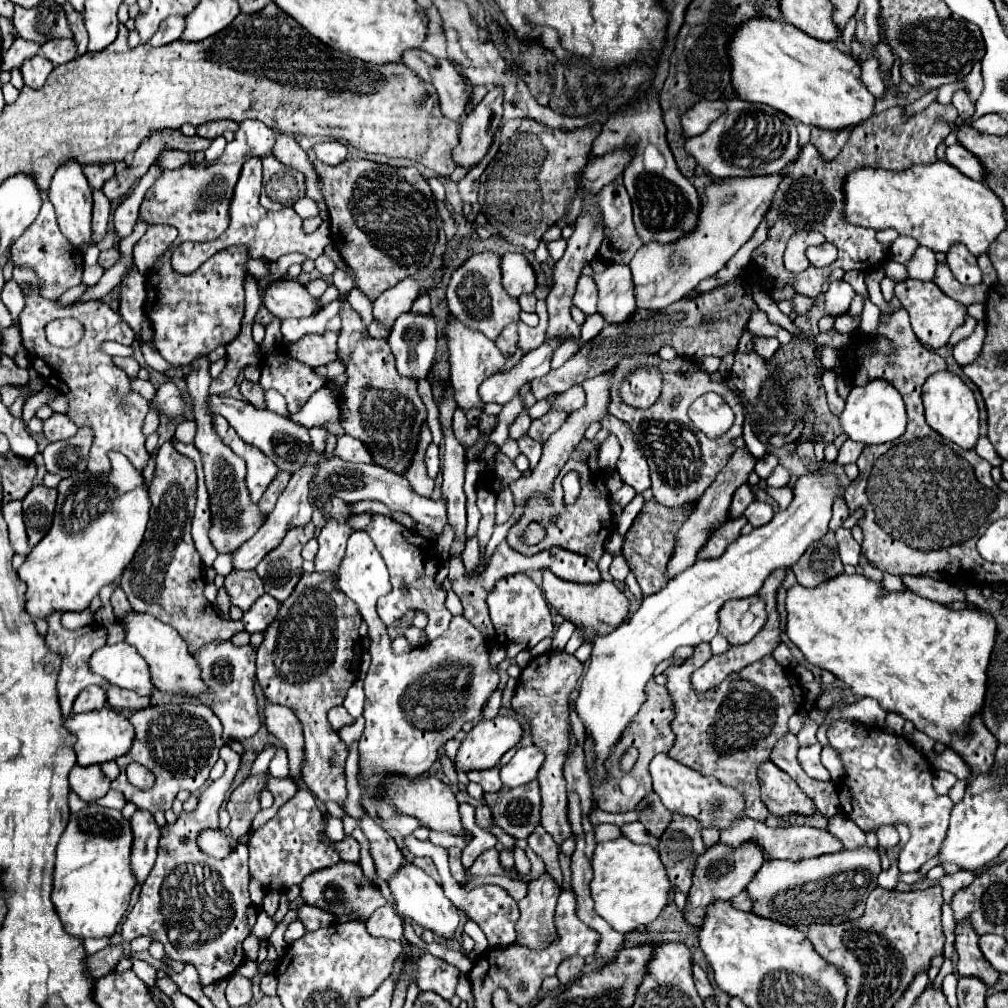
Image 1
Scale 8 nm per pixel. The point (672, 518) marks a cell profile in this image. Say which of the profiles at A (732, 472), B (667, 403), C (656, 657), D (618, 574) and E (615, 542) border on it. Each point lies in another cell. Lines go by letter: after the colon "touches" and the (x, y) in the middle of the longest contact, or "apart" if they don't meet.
A: touches (675, 540)
B: touches (668, 506)
C: touches (659, 590)
D: touches (626, 561)
E: touches (623, 544)

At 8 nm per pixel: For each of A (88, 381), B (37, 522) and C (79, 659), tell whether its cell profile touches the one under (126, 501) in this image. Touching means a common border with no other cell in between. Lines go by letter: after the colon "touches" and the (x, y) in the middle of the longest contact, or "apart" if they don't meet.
A: touches (132, 464)
B: touches (51, 522)
C: touches (53, 613)

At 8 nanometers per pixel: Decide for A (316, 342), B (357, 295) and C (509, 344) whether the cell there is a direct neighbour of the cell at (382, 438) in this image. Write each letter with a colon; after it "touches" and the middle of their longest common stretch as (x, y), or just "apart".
A: touches (338, 337)
B: touches (357, 311)
C: apart

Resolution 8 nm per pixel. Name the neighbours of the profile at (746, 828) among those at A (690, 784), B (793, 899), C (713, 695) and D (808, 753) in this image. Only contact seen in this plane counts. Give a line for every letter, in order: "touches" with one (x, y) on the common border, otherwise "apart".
A: touches (727, 826)
B: touches (805, 858)
C: touches (753, 819)
D: apart

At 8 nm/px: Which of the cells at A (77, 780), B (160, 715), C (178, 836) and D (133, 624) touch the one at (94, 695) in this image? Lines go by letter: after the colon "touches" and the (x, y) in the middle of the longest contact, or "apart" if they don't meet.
A: apart
B: apart
C: apart
D: apart

